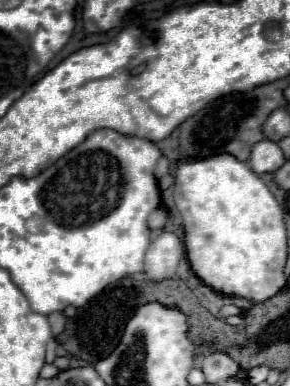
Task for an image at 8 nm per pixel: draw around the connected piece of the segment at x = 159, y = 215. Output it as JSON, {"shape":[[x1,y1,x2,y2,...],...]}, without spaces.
{"shape":[[159,207,159,209,155,209,151,215,149,215,149,229,151,231,159,231,159,229,163,229,165,227,165,223,167,223,167,211,163,209,163,207]]}

